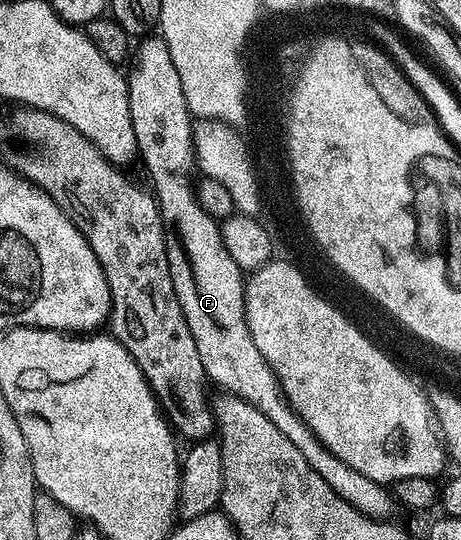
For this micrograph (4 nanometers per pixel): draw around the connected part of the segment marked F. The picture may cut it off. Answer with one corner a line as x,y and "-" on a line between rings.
147,34
137,41
132,52
132,59
128,64
128,75
126,76
128,86
128,110
132,110
132,130
136,130
136,146
140,160
146,163
146,172
150,175
149,183
155,200
158,201
158,209
162,215
162,225
166,231
166,249
168,250
168,270
172,274
172,286
176,290
176,298
184,310
184,318
188,322
188,330
192,330
192,338
196,342
196,350
200,354
202,363
201,371
205,379
211,385
219,384
223,393
231,396
239,396
244,402
256,406
300,454
304,454
304,462
348,502
348,506
356,506
366,516
374,520
383,520
393,517
396,509
396,501
391,491
385,484
377,484
372,478
364,478
360,470
352,470
348,462
336,458
320,438
316,438
314,431
300,418
300,414
290,405
278,376
268,366
264,354
256,350
256,342
252,342
252,334
248,330
246,321
246,286
244,283
243,269
232,262
232,254
224,246
224,238
219,221
213,220
204,210
204,206
198,200
196,191
196,161
194,159
194,124
186,99
184,98
184,86
180,86
180,74
176,74
176,65
172,63
172,54
168,54
166,41
158,34

